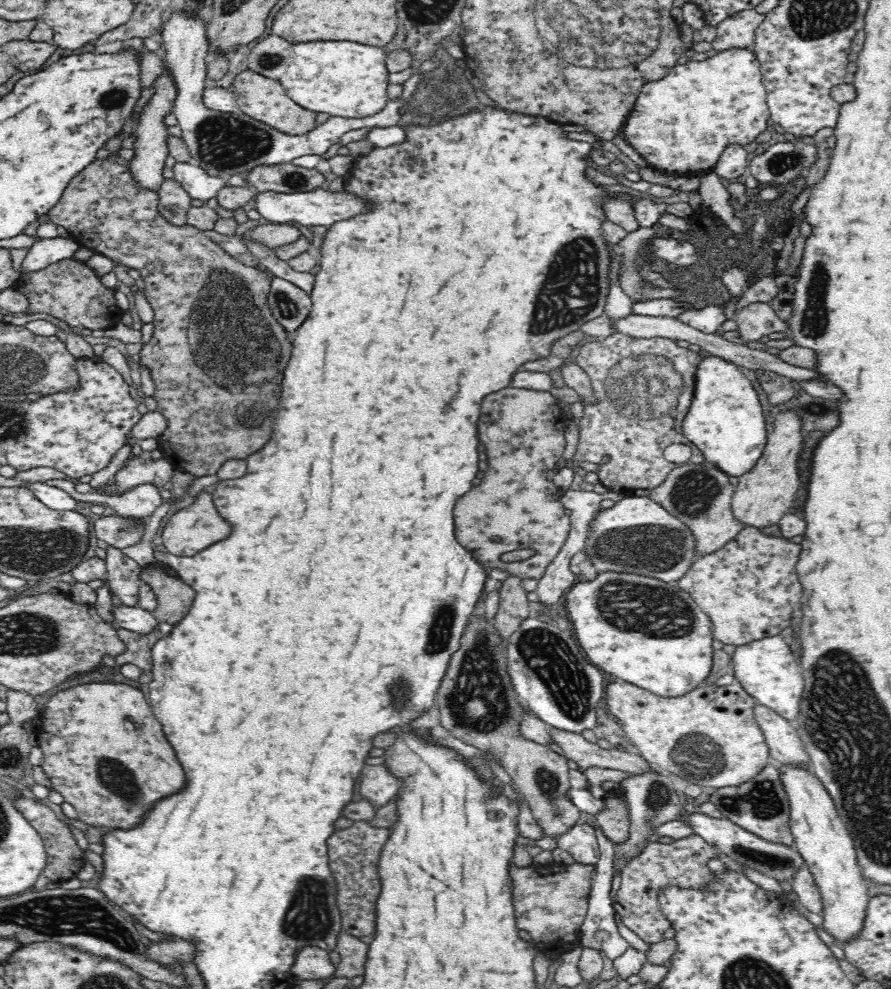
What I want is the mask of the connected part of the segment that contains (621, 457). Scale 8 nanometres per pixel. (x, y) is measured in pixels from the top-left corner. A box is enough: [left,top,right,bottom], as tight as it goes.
[573,333,705,497]

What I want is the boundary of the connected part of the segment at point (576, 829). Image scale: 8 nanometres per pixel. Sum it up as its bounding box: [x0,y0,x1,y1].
[557,824,599,864]

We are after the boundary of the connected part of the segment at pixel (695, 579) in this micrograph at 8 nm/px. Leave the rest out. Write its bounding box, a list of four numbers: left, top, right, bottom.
[678,526,803,646]

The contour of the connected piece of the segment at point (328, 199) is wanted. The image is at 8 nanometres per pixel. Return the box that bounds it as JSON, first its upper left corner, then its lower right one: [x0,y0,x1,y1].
[255,188,366,227]

